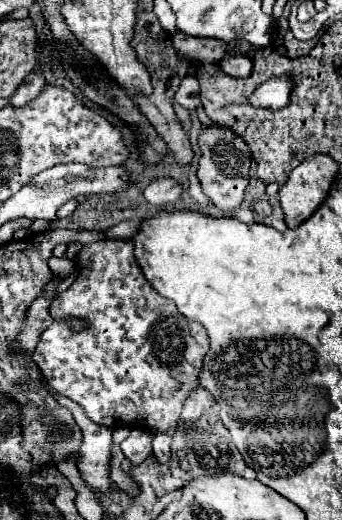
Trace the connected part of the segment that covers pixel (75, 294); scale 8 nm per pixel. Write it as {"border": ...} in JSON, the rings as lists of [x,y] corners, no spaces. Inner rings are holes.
{"border":[[[100,239],[92,245],[86,245],[82,247],[82,253],[78,253],[78,267],[80,267],[80,273],[78,277],[74,279],[74,283],[62,291],[56,299],[54,299],[54,305],[50,307],[50,315],[54,317],[52,325],[42,333],[34,353],[32,353],[32,359],[38,363],[38,367],[42,369],[44,373],[44,379],[46,383],[50,385],[50,389],[54,393],[60,393],[60,395],[66,395],[70,397],[72,401],[80,403],[86,411],[86,415],[98,423],[98,425],[104,425],[104,427],[146,427],[148,431],[152,433],[168,433],[172,435],[174,429],[176,429],[176,423],[180,419],[180,413],[182,413],[182,405],[184,401],[188,399],[188,395],[192,391],[198,389],[198,377],[202,373],[202,365],[204,365],[204,357],[208,353],[208,335],[206,335],[206,329],[202,329],[202,325],[192,325],[182,313],[178,313],[176,305],[162,297],[160,293],[156,293],[152,289],[152,285],[142,279],[142,271],[138,269],[138,263],[134,259],[134,247],[132,247],[132,241],[116,241],[116,239]],[[66,319],[78,319],[78,321],[84,321],[84,327],[74,331]]]}

